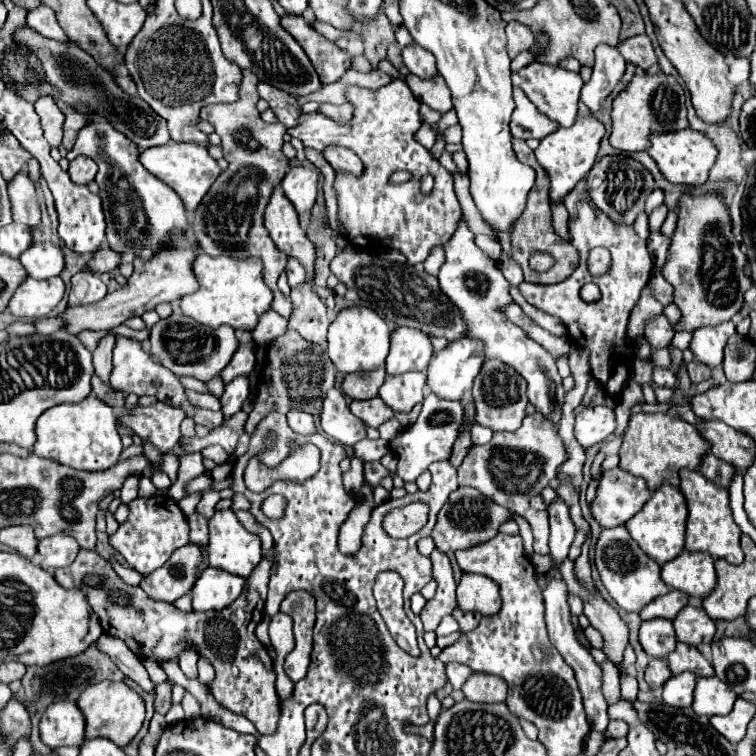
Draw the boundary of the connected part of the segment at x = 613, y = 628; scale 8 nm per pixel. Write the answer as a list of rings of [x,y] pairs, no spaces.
[[[568,559],[560,565],[562,577],[568,585],[568,591],[578,595],[584,601],[584,615],[588,617],[590,625],[604,635],[604,653],[610,657],[612,663],[622,661],[624,647],[628,643],[628,627],[620,619],[618,611],[604,601],[598,591],[588,591],[574,573],[574,563]]]

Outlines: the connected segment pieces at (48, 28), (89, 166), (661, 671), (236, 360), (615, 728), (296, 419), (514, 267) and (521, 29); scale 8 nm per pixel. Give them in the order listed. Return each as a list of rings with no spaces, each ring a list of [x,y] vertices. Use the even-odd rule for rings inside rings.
[[[40,5],[32,11],[28,11],[26,15],[26,23],[36,29],[38,33],[42,33],[44,37],[52,37],[52,39],[68,39],[62,31],[62,27],[56,21],[54,11],[48,5]]]
[[[80,155],[80,157],[76,157],[74,161],[70,161],[68,173],[70,173],[72,181],[76,181],[76,183],[80,183],[80,185],[86,185],[88,181],[92,181],[92,179],[96,177],[98,165],[96,165],[96,161],[92,161],[90,157]]]
[[[650,659],[646,667],[646,683],[650,689],[662,687],[670,679],[670,669],[666,665],[666,659]]]
[[[248,341],[248,343],[240,343],[238,351],[234,353],[234,357],[230,359],[228,367],[222,371],[222,379],[224,383],[232,381],[232,377],[238,375],[248,375],[256,365],[256,343]]]
[[[610,721],[606,729],[606,737],[626,737],[628,725],[626,721]]]
[[[294,409],[294,411],[290,411],[286,417],[288,417],[288,425],[290,425],[296,433],[300,433],[300,435],[306,435],[306,433],[314,433],[314,431],[316,431],[312,415],[308,415],[308,413],[304,413],[304,411]]]
[[[502,255],[500,257],[500,271],[502,271],[502,275],[508,279],[508,283],[510,285],[520,285],[524,279],[522,279],[522,269],[520,269],[520,265],[510,257],[510,255]]]
[[[510,21],[506,25],[506,35],[508,35],[508,55],[510,55],[510,59],[514,59],[518,53],[532,47],[532,43],[534,43],[532,31],[520,21]]]

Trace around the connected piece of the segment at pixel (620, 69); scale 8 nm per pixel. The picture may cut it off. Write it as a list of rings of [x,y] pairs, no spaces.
[[[604,43],[596,47],[596,63],[592,67],[592,77],[588,83],[584,83],[580,97],[592,113],[600,109],[600,101],[612,93],[624,71],[626,71],[626,61],[616,47]]]

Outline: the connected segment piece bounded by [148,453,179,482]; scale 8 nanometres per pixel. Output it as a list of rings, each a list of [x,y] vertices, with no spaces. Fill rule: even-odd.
[[[166,453],[163,456],[163,463],[161,465],[154,465],[154,463],[150,463],[150,473],[153,471],[163,471],[165,472],[169,478],[177,479],[177,472],[179,468],[179,459],[176,455],[170,455],[170,453]]]

